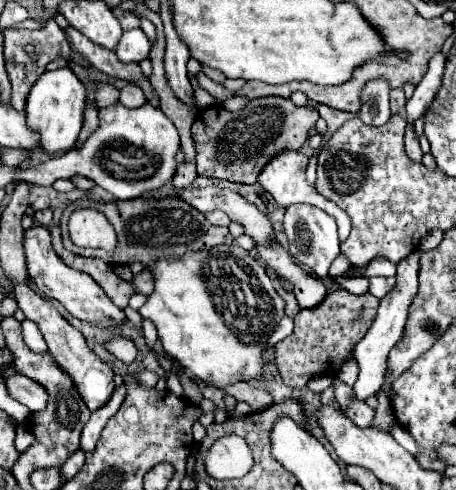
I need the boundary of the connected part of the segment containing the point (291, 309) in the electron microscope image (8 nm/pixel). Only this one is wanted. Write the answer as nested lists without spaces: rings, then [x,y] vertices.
[[[266,269],[266,271],[268,271],[268,275],[272,277],[272,281],[274,281],[274,287],[278,289],[280,297],[282,297],[282,299],[284,299],[284,303],[286,303],[286,315],[294,317],[294,315],[300,311],[300,305],[298,305],[296,297],[292,297],[292,293],[284,293],[284,289],[280,289],[280,285],[278,285],[278,283],[276,283],[276,279],[274,279],[274,275],[276,275],[276,273],[272,273],[270,269]]]

